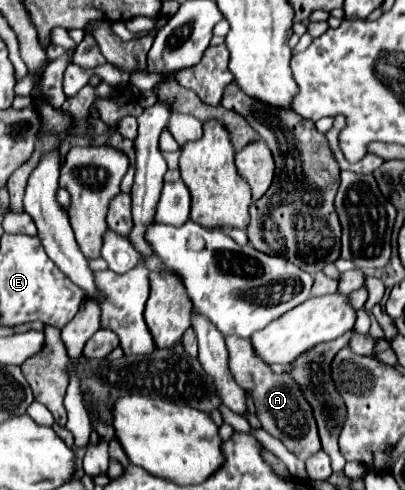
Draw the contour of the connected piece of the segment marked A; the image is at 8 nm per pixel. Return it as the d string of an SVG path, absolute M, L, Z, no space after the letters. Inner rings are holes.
M226 336L228 352L230 352L230 368L236 378L236 382L252 392L254 406L256 406L256 416L262 424L262 428L278 438L294 456L300 460L310 458L316 454L322 444L316 428L316 420L312 414L310 402L304 398L300 384L290 376L290 374L274 374L268 364L264 364L250 346L250 340L240 340L236 336Z

